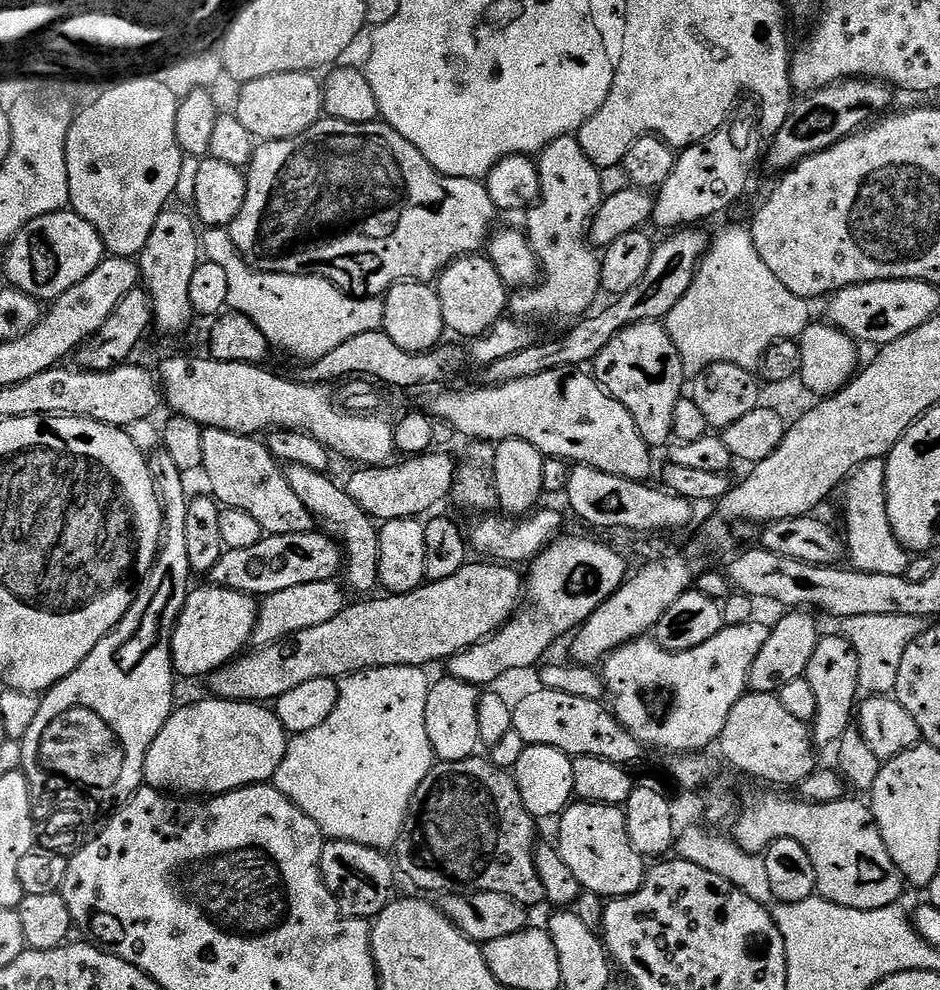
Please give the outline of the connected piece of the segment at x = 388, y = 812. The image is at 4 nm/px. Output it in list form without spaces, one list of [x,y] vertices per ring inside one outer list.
[[[390,666],[389,668],[368,668],[364,672],[356,672],[353,676],[343,677],[339,681],[340,693],[338,706],[334,706],[334,714],[322,726],[314,726],[314,730],[295,733],[288,741],[286,758],[282,758],[282,766],[278,766],[274,777],[274,787],[290,802],[294,802],[317,824],[328,840],[349,840],[362,846],[381,850],[395,849],[398,838],[405,831],[404,819],[408,817],[408,807],[412,804],[418,786],[422,786],[422,778],[430,774],[434,766],[434,753],[430,746],[430,734],[426,734],[426,698],[430,687],[427,671],[424,668],[410,666]]]

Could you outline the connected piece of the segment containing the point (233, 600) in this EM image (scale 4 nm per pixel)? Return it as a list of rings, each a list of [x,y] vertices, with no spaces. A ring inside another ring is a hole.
[[[193,587],[189,591],[186,606],[178,618],[172,635],[172,666],[181,676],[211,677],[212,673],[217,672],[218,669],[233,663],[249,647],[252,634],[256,631],[256,623],[260,617],[260,604],[257,597],[247,596],[245,592],[229,588],[207,587]]]

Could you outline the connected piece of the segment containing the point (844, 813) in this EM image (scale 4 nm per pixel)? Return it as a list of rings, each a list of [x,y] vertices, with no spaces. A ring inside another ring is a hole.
[[[760,796],[753,804],[744,808],[740,817],[737,815],[736,834],[734,841],[742,850],[751,853],[763,853],[769,844],[778,838],[794,838],[810,854],[814,862],[816,875],[816,891],[825,900],[834,902],[838,906],[846,906],[854,910],[878,910],[890,908],[897,903],[896,900],[906,889],[904,875],[894,866],[890,854],[886,850],[886,842],[882,842],[882,834],[878,830],[876,820],[872,817],[871,807],[860,800],[845,798],[838,802],[814,804],[807,800],[788,796]]]

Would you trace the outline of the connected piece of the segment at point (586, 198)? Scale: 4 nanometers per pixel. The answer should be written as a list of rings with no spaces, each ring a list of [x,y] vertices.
[[[575,135],[563,136],[539,153],[540,166],[540,200],[532,205],[527,213],[530,236],[539,242],[547,236],[556,240],[585,239],[592,223],[592,217],[604,202],[605,179],[601,169],[586,158],[586,150],[582,150],[579,139]]]

